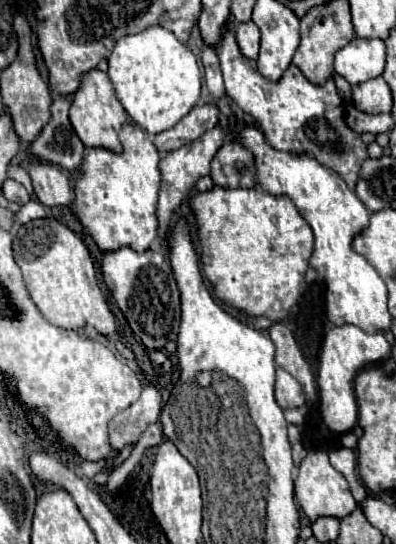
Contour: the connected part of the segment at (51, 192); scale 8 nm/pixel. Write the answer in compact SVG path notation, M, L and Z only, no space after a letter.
M32 161L28 163L28 173L32 177L34 195L46 207L70 205L74 199L70 181L60 167L52 167L50 163Z

